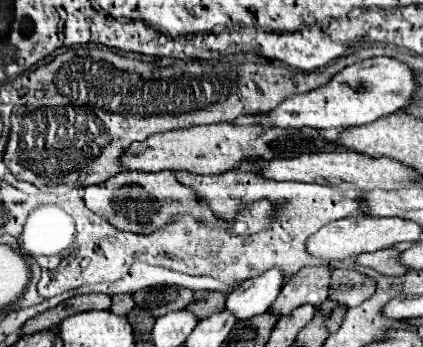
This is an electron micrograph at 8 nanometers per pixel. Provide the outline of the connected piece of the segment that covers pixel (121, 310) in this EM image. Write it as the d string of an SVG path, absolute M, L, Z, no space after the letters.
M113 295L113 305L111 311L119 315L127 315L135 307L135 301L131 295Z

